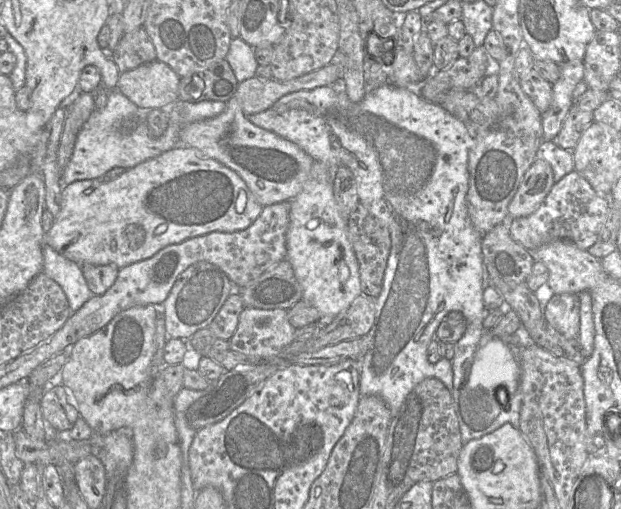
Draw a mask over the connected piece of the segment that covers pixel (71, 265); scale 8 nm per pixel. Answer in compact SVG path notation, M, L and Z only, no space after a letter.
M44 243L43 259L42 272L61 286L72 313L78 311L94 295L83 275L82 266Z

